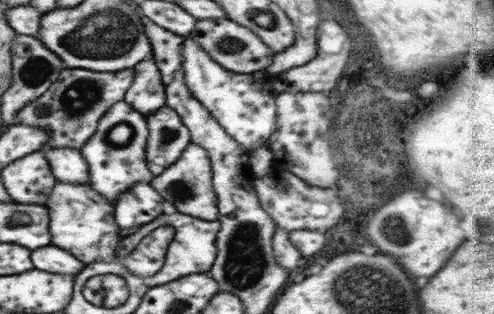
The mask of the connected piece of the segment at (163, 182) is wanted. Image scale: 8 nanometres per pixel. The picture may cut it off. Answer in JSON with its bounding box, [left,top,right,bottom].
[151,144,218,220]

